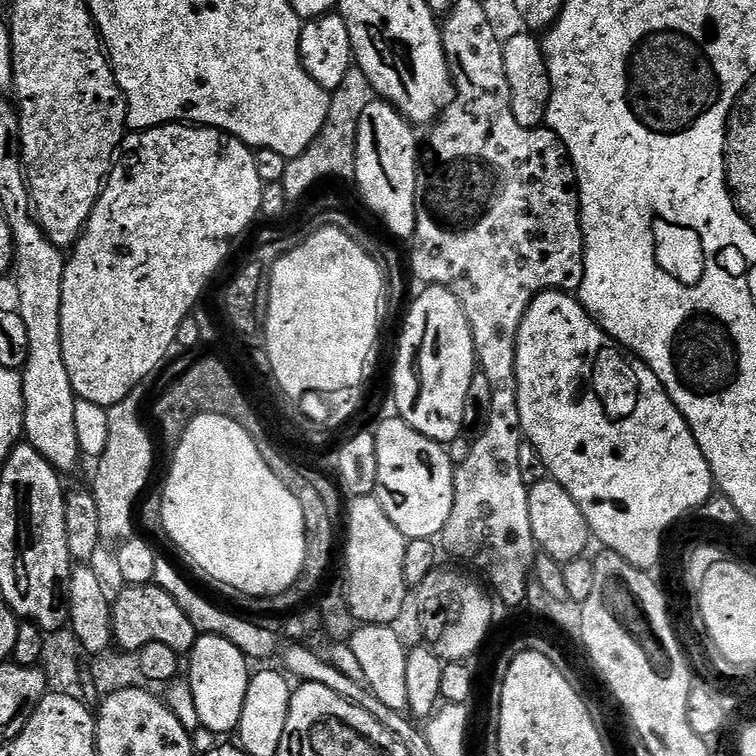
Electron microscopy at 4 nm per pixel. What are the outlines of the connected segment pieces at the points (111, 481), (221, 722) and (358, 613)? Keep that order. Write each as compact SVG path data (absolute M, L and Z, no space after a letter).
M139 391L131 392L122 402L108 409L110 435L106 450L102 450L99 460L95 461L96 477L90 481L94 498L98 502L98 526L101 541L119 545L133 535L134 513L138 501L145 495L144 487L152 476L152 436L140 421Z
M197 635L195 646L186 656L186 679L193 691L195 709L204 732L224 736L239 729L242 706L246 706L246 690L253 677L248 667L248 657L234 646L234 642L226 642L226 638L217 636Z
M375 495L354 496L347 503L348 537L342 540L343 579L346 581L346 595L352 617L361 625L392 626L405 615L404 607L410 595L406 574L402 571L409 539L402 534L402 530L398 530L398 526L394 526L394 522L390 522L386 510L382 510L382 502L378 502Z

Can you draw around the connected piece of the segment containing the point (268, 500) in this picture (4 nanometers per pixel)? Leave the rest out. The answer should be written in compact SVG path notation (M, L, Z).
M202 414L188 423L187 430L180 437L175 448L176 453L172 456L172 469L168 472L168 481L165 482L164 492L162 491L160 496L162 502L160 513L164 523L163 535L168 535L210 579L217 580L218 583L225 584L226 587L233 588L236 592L241 592L239 594L241 597L277 596L290 586L294 586L294 582L300 577L300 571L306 562L306 526L302 518L302 506L298 506L298 498L294 498L294 494L290 494L290 490L286 490L286 486L280 481L278 474L274 474L274 470L270 470L270 466L266 466L266 458L262 458L258 446L254 446L254 438L250 438L250 434L246 430L242 430L242 426L238 426L238 422L234 422L230 418L222 418L218 414Z

